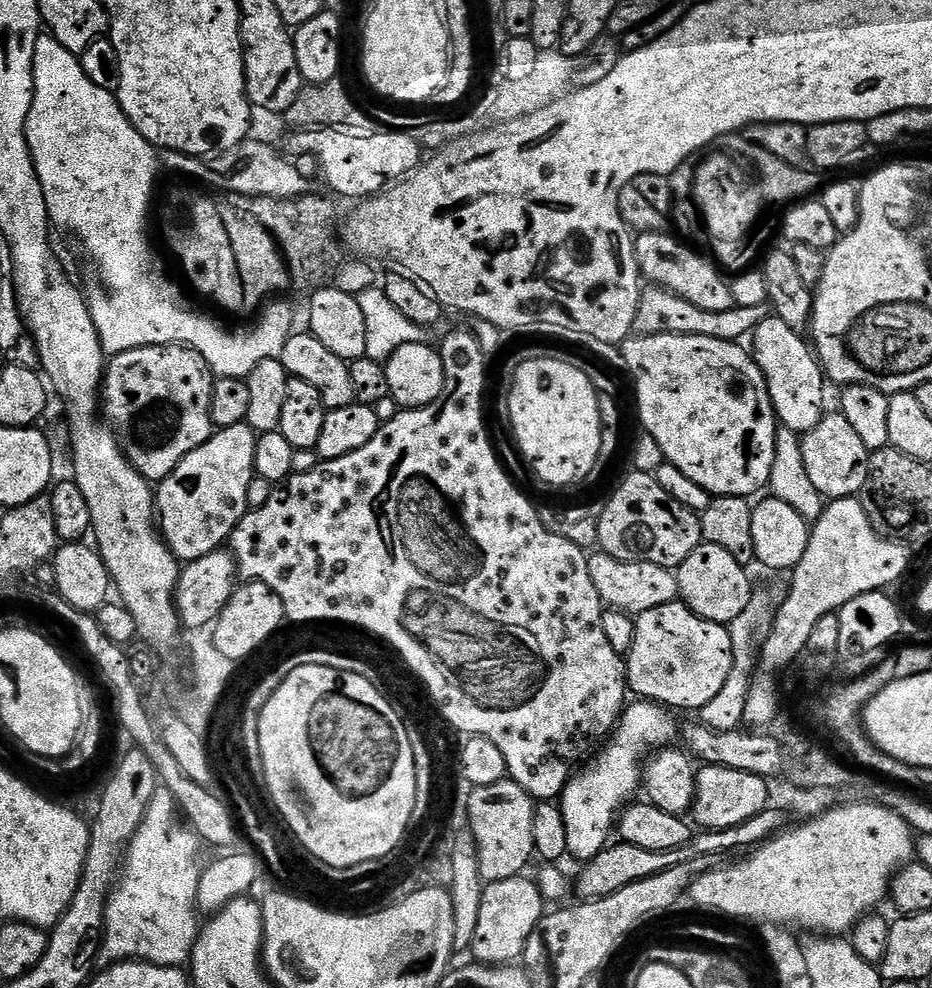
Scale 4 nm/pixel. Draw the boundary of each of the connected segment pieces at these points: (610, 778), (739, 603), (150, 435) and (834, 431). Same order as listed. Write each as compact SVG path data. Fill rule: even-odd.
M637 699L635 703L625 707L610 739L564 785L558 797L566 822L568 856L577 856L581 862L595 858L609 843L608 835L613 835L621 812L633 799L631 796L641 791L642 765L649 753L663 750L675 741L676 720L669 709L650 700Z
M701 542L694 554L690 554L690 558L686 558L686 562L682 562L680 567L675 569L676 581L680 587L679 599L703 620L731 625L732 620L746 610L754 595L748 571L749 569L739 564L727 550L722 550L722 546Z
M163 344L153 348L139 348L111 357L104 369L102 385L102 416L116 433L124 450L124 457L149 482L165 480L182 458L214 435L210 414L210 398L214 377L200 355L183 344Z
M825 414L821 421L802 436L798 455L804 464L806 474L810 474L810 482L814 482L814 490L818 490L829 501L846 500L855 497L868 477L868 458L870 450L858 438L854 426L846 422L843 414Z

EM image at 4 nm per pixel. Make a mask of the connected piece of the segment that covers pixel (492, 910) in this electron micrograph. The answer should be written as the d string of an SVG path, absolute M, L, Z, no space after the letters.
M521 874L514 878L502 878L502 882L485 883L482 906L478 909L478 927L474 930L470 949L479 963L508 966L527 953L530 941L536 936L538 922L546 914L546 901L540 893L539 883L526 877Z

